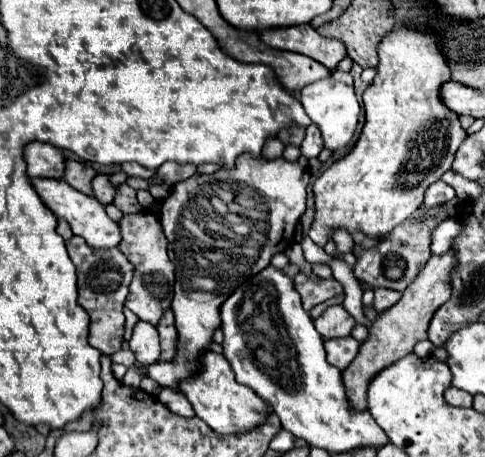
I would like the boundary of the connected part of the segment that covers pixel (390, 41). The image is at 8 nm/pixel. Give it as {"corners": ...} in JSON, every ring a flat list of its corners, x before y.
{"corners":[[395,25,393,31,381,41,379,45,379,65,377,65,377,77,373,79,373,83,369,85,369,89,363,93,363,105,365,105,365,127,361,131,361,137,357,141,357,145,351,149,351,153,347,153,341,161,333,163,329,169,325,169,317,181,313,183,313,193,315,193,315,219,311,223,311,229,309,229,309,237,323,248,323,245,331,239,331,235,337,231,337,229,345,229,347,233,365,233,367,237,383,237,387,235,393,227,397,227,401,221,405,221,415,209,419,209,419,205,423,203,423,195,425,195,425,189,435,183,439,179,441,173,445,173,447,169,451,169,451,163,453,163,453,157,455,157,455,151,457,147,467,139,467,133,463,131,463,127,459,125,459,117,455,113,451,113,445,105,441,105,439,101,439,85,443,81,449,81,451,79,451,71,447,69,447,63,443,61,443,55,439,53,439,45,435,45,435,35,427,35,425,31,419,31,419,29,411,29,411,25]]}

